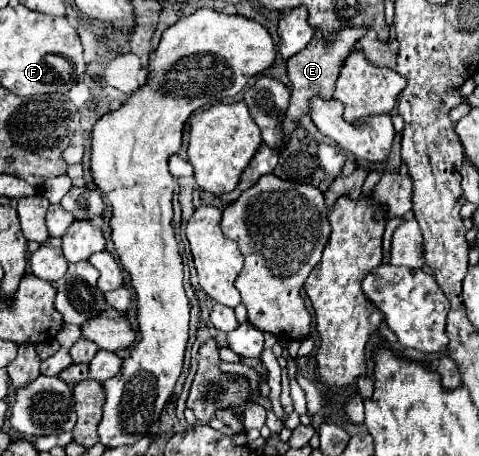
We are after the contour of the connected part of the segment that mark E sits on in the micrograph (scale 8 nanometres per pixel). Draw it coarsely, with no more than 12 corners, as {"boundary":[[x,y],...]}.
{"boundary":[[350,27],[316,33],[288,59],[294,85],[284,119],[290,135],[310,97],[332,97],[340,67],[368,33]]}

